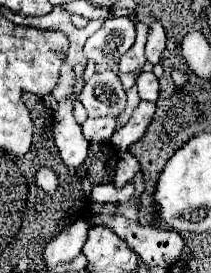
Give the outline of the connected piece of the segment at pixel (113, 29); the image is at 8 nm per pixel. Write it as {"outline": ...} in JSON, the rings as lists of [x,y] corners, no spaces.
{"outline":[[[128,17],[108,19],[84,45],[84,55],[92,63],[116,67],[122,53],[134,45],[134,23]]]}

